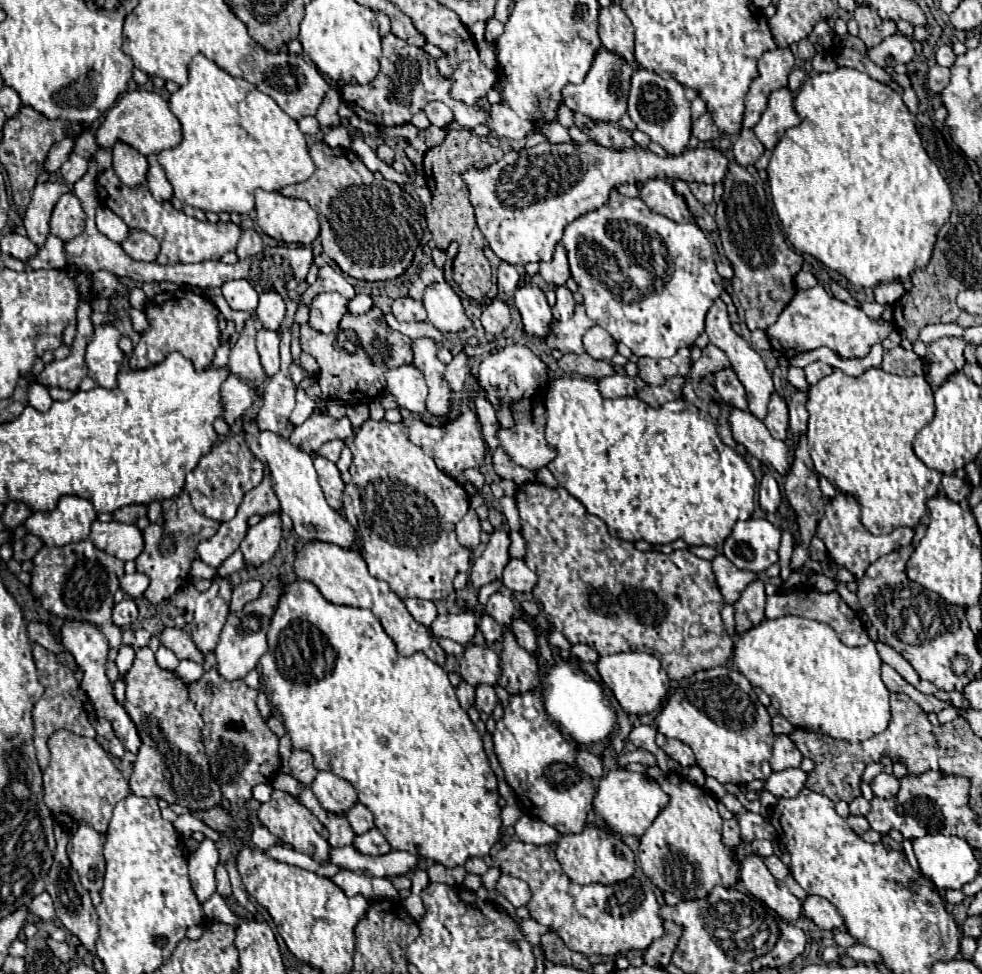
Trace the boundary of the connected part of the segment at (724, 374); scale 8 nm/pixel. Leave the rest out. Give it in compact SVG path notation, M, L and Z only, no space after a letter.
M725 368L725 370L719 370L715 372L715 390L719 392L719 396L731 404L733 408L741 408L745 410L747 408L747 398L745 398L745 388L743 384L739 382L737 374L733 372L733 368Z

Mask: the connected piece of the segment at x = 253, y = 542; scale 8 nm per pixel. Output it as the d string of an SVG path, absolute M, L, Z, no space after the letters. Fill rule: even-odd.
M277 512L263 516L257 526L251 526L245 540L241 542L241 550L243 550L247 564L259 566L259 564L267 562L279 548L281 532L283 532L281 516Z

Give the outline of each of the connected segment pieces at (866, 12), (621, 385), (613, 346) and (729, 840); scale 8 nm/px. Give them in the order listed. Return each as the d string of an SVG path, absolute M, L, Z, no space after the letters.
M859 6L853 14L853 18L859 24L859 38L865 42L867 48L873 48L877 44L881 44L885 38L889 38L891 34L897 32L895 22L885 22L881 20L871 8L867 6Z
M613 374L597 380L599 392L603 398L621 398L621 396L635 396L635 382L625 374Z
M593 326L585 336L583 336L583 346L589 356L595 360L611 360L617 354L617 342L609 336L609 332L601 326Z
M737 814L731 818L731 820L725 820L723 822L723 842L731 848L735 848L741 838L739 838L739 822L737 822Z

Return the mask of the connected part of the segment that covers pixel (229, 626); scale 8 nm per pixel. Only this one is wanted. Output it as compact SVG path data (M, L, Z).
M271 578L259 598L255 598L253 602L247 602L243 606L243 610L239 612L231 612L221 636L219 636L219 644L215 648L215 656L217 656L217 670L225 680L237 680L237 678L245 678L245 674L249 670L253 670L259 662L259 658L267 652L267 632L269 632L269 622L273 618L273 610L277 610L277 602L281 600L281 590L283 590L285 582L281 578Z

